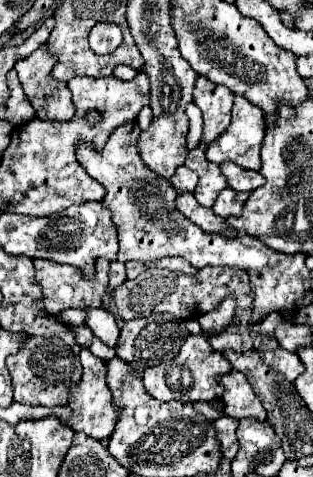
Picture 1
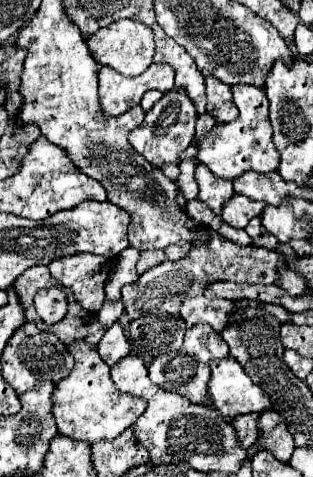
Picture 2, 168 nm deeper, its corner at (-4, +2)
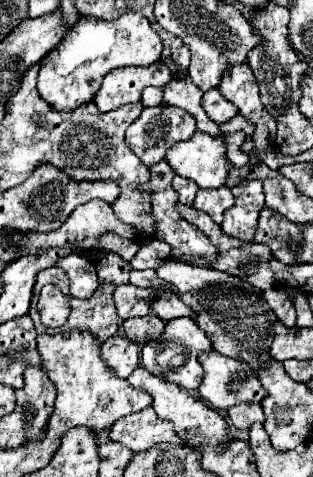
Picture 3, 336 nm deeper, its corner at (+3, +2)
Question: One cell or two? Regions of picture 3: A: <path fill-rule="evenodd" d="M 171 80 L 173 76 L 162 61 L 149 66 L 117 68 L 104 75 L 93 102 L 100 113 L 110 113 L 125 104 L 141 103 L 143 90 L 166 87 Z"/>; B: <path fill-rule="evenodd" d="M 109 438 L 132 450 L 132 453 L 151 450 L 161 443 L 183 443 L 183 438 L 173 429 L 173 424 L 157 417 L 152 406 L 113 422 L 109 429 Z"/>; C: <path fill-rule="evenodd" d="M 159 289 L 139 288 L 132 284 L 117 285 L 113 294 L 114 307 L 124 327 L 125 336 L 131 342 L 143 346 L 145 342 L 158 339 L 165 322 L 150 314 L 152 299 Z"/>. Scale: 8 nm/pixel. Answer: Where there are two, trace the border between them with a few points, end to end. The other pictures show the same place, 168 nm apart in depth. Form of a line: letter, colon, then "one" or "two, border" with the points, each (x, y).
A: one
B: one
C: two, border (149, 314), (128, 317), (122, 322)

